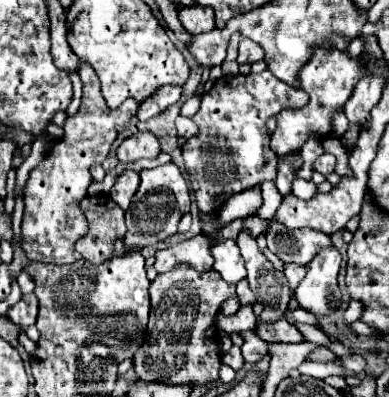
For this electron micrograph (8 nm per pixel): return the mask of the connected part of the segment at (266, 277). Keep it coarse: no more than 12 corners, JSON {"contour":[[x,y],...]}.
{"contour":[[249,234],[237,244],[249,286],[263,312],[259,324],[285,316],[291,292],[285,274]]}

